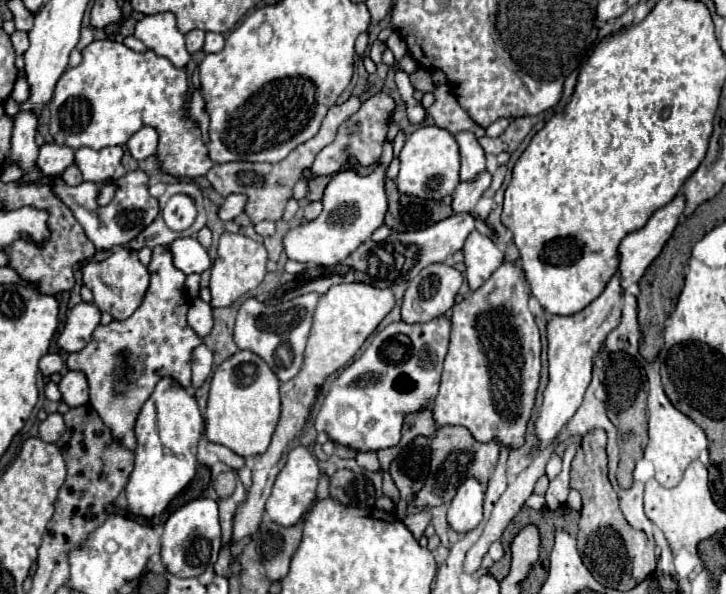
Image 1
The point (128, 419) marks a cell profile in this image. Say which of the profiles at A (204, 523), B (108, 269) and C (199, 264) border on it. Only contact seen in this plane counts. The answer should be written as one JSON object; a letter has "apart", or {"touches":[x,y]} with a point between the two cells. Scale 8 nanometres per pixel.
{"A":"apart","B":{"touches":[142,300]},"C":{"touches":[173,261]}}

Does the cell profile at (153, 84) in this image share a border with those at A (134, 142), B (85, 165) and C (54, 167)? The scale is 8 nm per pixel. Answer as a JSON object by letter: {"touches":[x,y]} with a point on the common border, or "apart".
{"A":{"touches":[143,127]},"B":{"touches":[98,149]},"C":{"touches":[64,145]}}

